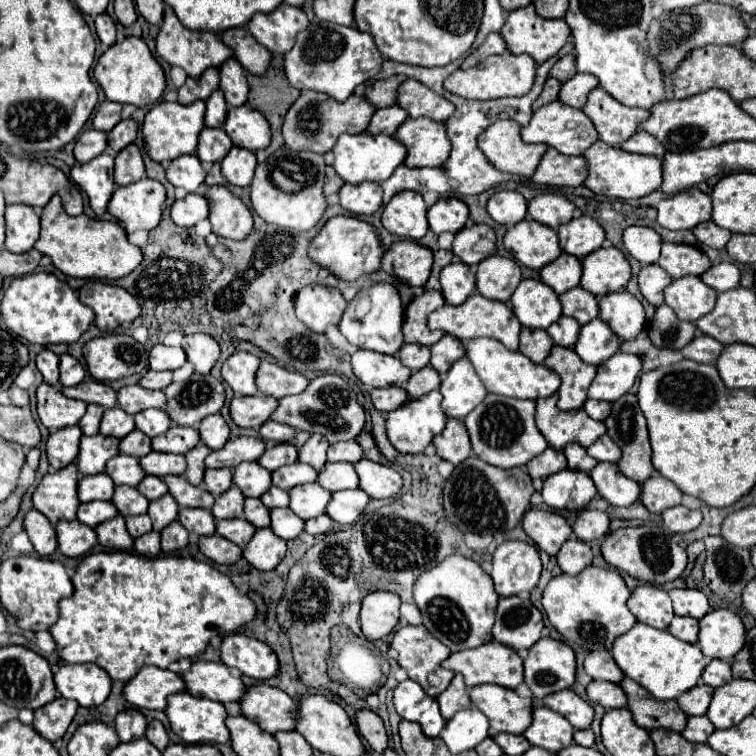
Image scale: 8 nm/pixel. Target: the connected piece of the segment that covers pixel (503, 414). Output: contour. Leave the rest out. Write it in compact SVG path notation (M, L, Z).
M488 393L486 399L472 413L468 413L464 425L470 433L472 451L488 465L500 469L526 465L530 459L534 459L548 447L544 435L538 431L534 423L534 401L508 399L504 395Z

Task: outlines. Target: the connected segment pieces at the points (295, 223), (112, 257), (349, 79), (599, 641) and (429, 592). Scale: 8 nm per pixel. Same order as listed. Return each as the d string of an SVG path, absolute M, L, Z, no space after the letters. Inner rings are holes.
M280 149L276 153L272 153L264 163L260 163L256 167L256 175L252 179L250 185L250 201L254 211L266 221L266 223L274 223L278 227L288 227L288 229L296 229L296 231L308 231L312 229L322 213L326 211L326 199L322 193L322 185L324 185L324 159L322 155L316 155L312 151L290 151L290 149ZM280 169L286 177L298 181L302 185L302 189L298 193L284 193L280 191L274 183L272 183L272 171Z
M54 195L40 215L40 236L36 241L36 249L42 255L48 255L56 269L60 269L66 277L76 279L120 279L132 273L140 261L140 247L132 245L126 239L126 231L116 221L100 221L86 215L70 217L64 213L60 197Z
M328 21L312 23L306 31L298 33L294 47L284 53L284 73L294 89L312 89L336 101L348 99L354 87L376 77L380 67L382 55L374 45L372 35L362 33L356 27L342 27Z
M590 565L574 577L558 575L550 579L542 595L542 607L554 629L566 641L576 643L586 651L596 651L596 649L610 651L614 639L626 633L628 629L632 629L636 623L636 617L626 607L628 597L630 591L618 571Z
M448 555L416 579L414 601L422 613L424 627L452 653L492 641L498 593L494 591L492 577L476 561L464 555Z

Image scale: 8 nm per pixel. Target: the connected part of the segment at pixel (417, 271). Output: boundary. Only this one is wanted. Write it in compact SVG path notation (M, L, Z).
M398 241L390 247L394 277L410 287L424 287L432 269L432 251L414 241Z

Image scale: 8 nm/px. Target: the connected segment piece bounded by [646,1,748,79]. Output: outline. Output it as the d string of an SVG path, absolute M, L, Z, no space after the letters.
M702 1L700 5L694 5L694 7L662 13L660 17L656 17L650 23L648 33L646 33L648 51L660 65L664 79L670 79L670 75L690 55L690 51L694 51L698 47L706 47L706 45L740 47L746 37L748 37L748 29L744 29L744 25L740 25L740 11L728 9L724 5L714 5L710 1Z

